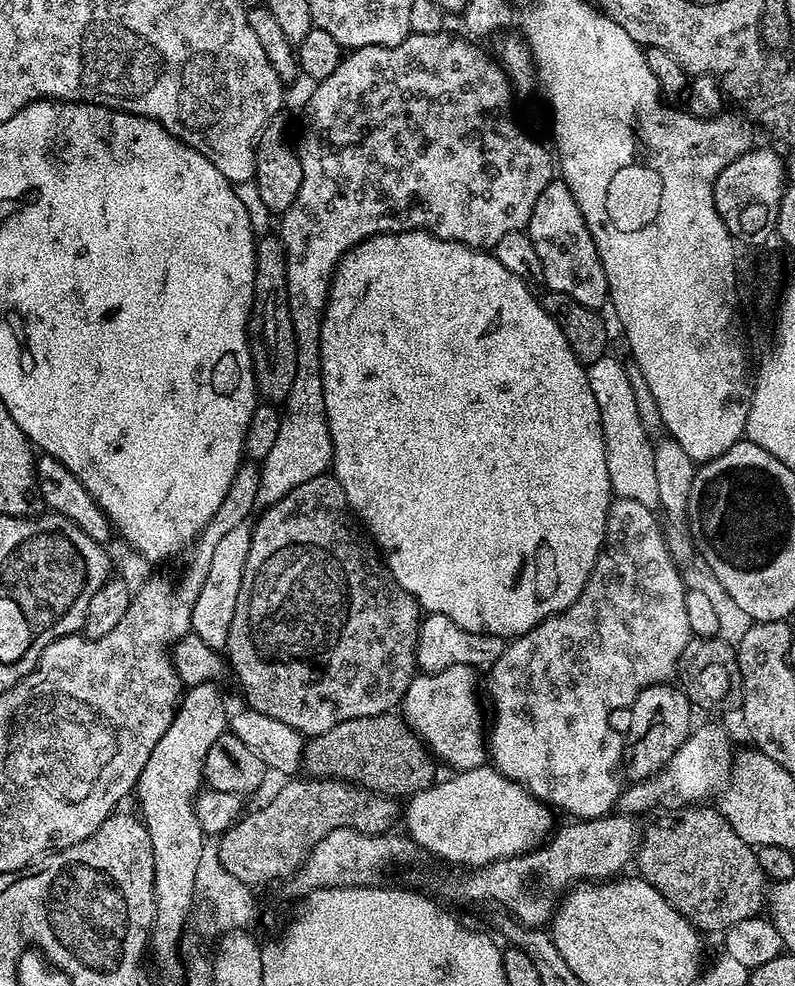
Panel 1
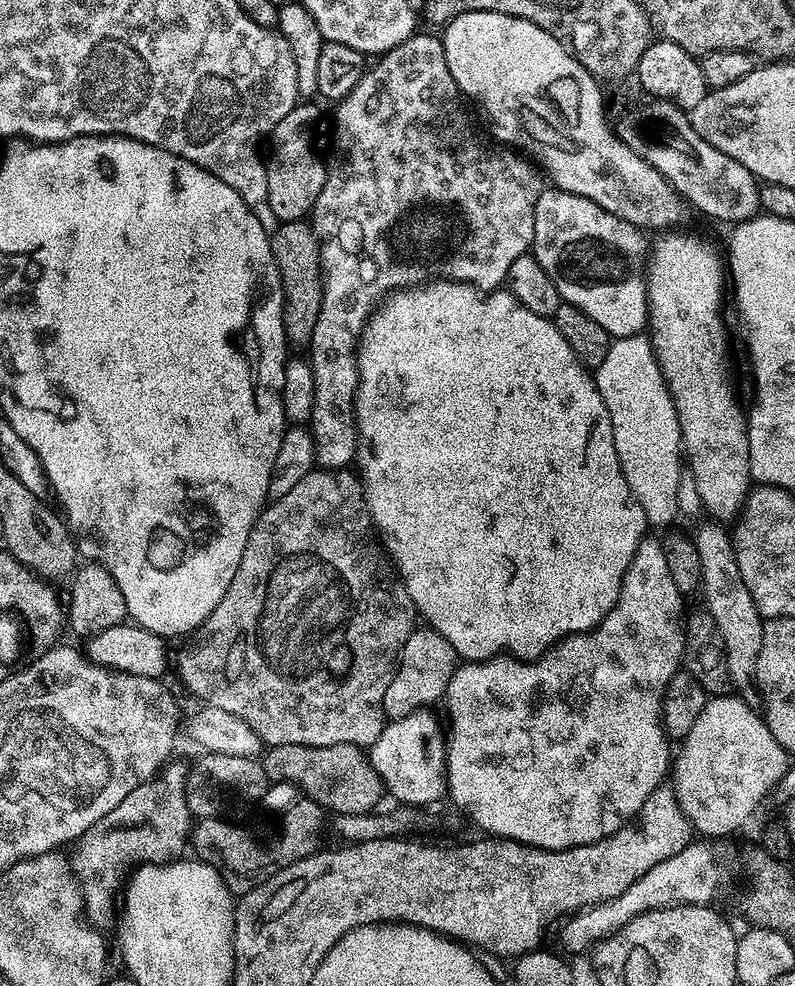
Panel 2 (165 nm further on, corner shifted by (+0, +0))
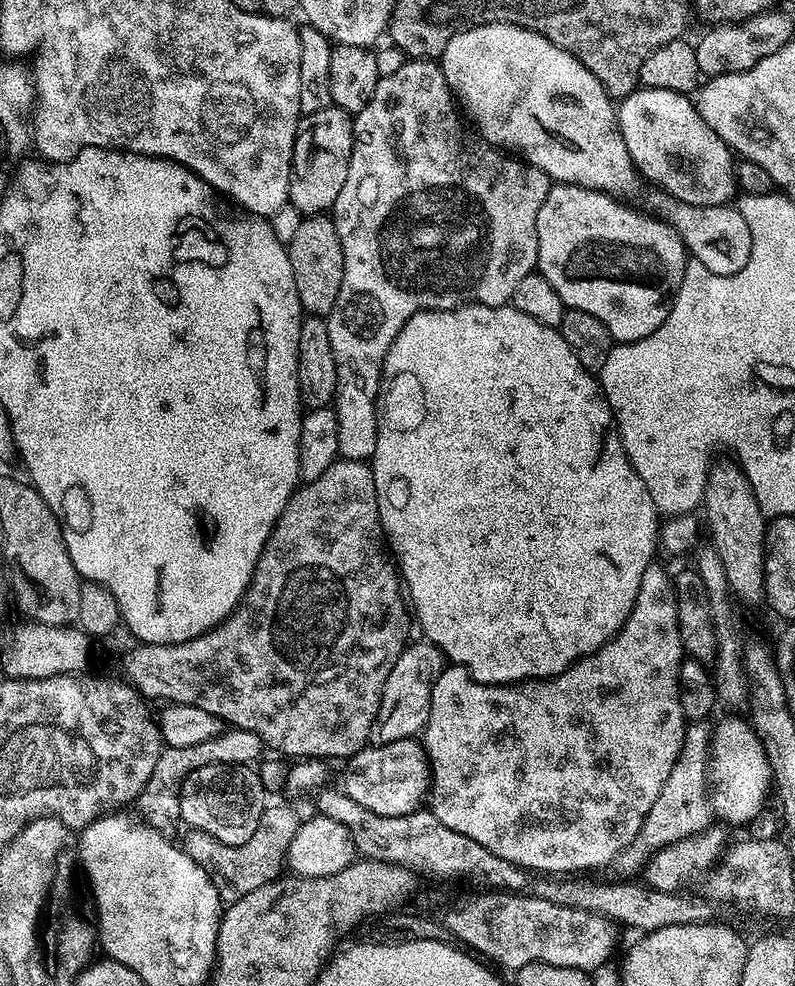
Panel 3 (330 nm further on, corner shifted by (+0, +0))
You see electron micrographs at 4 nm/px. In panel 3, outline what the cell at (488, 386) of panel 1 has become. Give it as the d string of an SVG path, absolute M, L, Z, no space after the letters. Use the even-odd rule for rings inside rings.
M466 304L463 308L434 312L434 320L432 320L432 312L419 312L406 322L406 326L400 331L398 338L394 340L384 359L384 379L380 381L376 429L378 430L378 446L374 446L370 467L374 474L380 524L386 533L386 543L398 565L400 578L406 589L411 611L414 613L415 623L417 620L421 630L424 631L423 639L440 649L455 667L464 668L479 684L515 686L521 682L551 680L567 671L572 665L579 663L584 656L594 654L620 631L626 618L630 618L630 610L634 610L634 598L638 598L638 588L642 582L642 576L654 563L655 556L652 555L658 552L658 537L662 520L654 506L654 498L650 498L650 490L646 490L646 482L642 482L642 478L638 478L638 470L634 470L634 466L624 449L624 444L620 441L620 432L616 428L616 421L612 419L612 407L608 405L608 399L604 397L604 392L600 389L599 379L593 373L586 371L582 362L578 362L574 350L570 350L570 346L566 346L566 338L562 338L559 330L550 326L542 326L542 322L534 322L534 318L522 314L522 310L511 306L491 308L481 304Z

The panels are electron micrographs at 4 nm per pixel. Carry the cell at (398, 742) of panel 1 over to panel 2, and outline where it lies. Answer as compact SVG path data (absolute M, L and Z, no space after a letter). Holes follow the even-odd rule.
M353 744L342 746L271 746L263 753L264 773L269 781L295 784L307 799L319 804L325 810L333 808L340 816L353 816L363 812L371 813L380 799L385 799L386 789L372 765L369 753Z

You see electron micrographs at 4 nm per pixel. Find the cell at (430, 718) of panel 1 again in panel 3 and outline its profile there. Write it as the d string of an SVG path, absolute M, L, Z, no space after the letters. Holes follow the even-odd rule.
M419 739L399 740L375 746L365 746L361 752L347 757L342 790L358 804L379 816L401 816L417 811L425 803L432 782L432 770L428 767L428 755Z

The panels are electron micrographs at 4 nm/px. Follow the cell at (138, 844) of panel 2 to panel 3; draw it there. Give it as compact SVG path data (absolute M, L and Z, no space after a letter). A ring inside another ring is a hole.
M233 727L221 731L220 735L210 738L206 742L198 742L198 746L165 747L154 766L154 774L150 774L146 786L139 794L138 805L140 804L141 810L149 816L145 817L154 822L155 827L169 830L168 828L174 827L180 820L182 782L186 782L188 775L194 770L198 770L198 766L210 766L211 764L251 765L261 759L262 753L260 751L265 751L265 748L266 745L258 734Z

